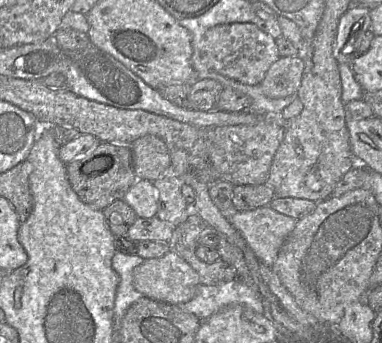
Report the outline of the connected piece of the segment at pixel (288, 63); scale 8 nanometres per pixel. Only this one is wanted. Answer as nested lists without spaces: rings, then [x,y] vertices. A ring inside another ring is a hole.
[[[299,56],[280,57],[268,69],[261,88],[272,99],[295,95],[301,85],[304,60]]]

